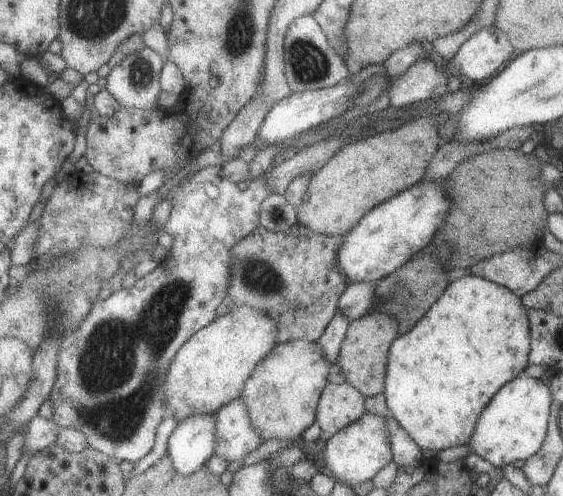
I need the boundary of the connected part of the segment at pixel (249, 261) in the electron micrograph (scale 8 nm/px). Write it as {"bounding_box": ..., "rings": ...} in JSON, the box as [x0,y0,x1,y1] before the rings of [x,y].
{"bounding_box":[229,224,349,344],"rings":[[[300,224],[285,232],[273,232],[259,226],[253,231],[253,235],[243,239],[233,249],[233,277],[229,297],[233,299],[235,306],[253,307],[273,319],[278,330],[277,344],[292,340],[315,342],[336,315],[338,300],[349,285],[345,275],[341,275],[341,271],[335,265],[335,257],[343,241],[345,235],[324,235]]]}

